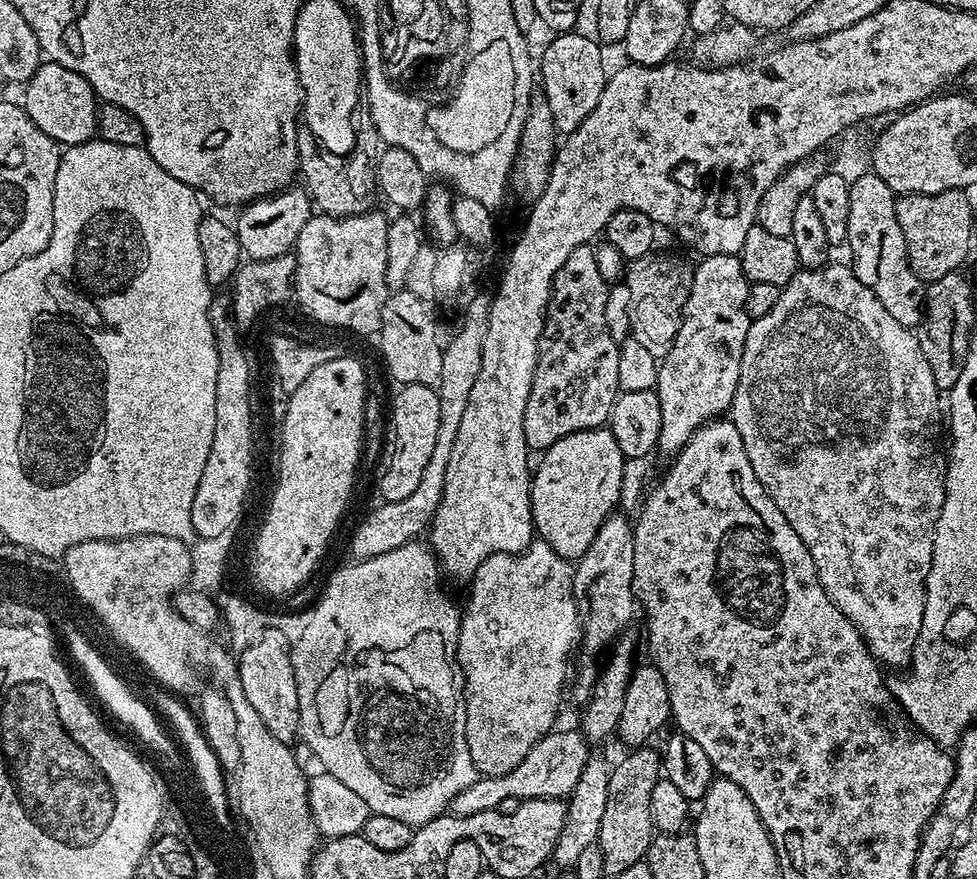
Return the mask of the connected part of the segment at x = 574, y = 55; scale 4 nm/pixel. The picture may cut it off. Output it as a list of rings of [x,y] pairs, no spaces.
[[[576,31],[556,34],[553,41],[538,60],[538,84],[542,94],[550,106],[550,118],[554,118],[557,133],[567,134],[578,130],[586,118],[590,118],[590,110],[598,106],[598,98],[602,98],[606,71],[604,72],[604,56],[601,45],[590,41]]]

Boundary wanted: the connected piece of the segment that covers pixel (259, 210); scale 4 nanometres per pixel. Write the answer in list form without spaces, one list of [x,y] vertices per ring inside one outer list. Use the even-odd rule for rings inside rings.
[[[289,186],[275,196],[264,196],[261,200],[243,205],[239,212],[240,217],[234,220],[234,227],[241,253],[248,260],[265,260],[278,258],[295,249],[302,226],[306,226],[308,219],[314,215],[314,205],[311,195],[303,187]]]

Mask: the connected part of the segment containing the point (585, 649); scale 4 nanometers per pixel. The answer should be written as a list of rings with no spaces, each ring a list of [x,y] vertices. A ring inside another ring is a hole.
[[[613,514],[602,522],[598,534],[594,534],[594,542],[590,542],[590,550],[575,561],[572,574],[576,609],[580,611],[580,639],[578,656],[580,665],[575,665],[574,679],[570,684],[570,696],[580,706],[588,703],[592,697],[592,687],[596,685],[598,661],[616,643],[624,628],[638,612],[636,591],[632,589],[634,582],[634,524],[631,519]],[[596,659],[597,664],[596,664]],[[576,676],[576,681],[575,680]],[[573,683],[573,684],[572,684]]]

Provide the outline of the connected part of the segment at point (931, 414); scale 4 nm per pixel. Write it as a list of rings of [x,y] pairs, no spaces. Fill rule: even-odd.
[[[829,262],[823,268],[809,268],[797,272],[796,277],[780,290],[778,303],[770,314],[752,320],[746,334],[746,346],[742,350],[742,370],[738,374],[738,390],[730,409],[732,425],[742,434],[742,446],[746,446],[746,458],[758,474],[758,482],[774,498],[778,510],[786,514],[786,522],[794,526],[794,534],[810,550],[814,566],[830,602],[846,614],[846,618],[858,630],[868,645],[868,650],[881,665],[892,668],[911,665],[912,651],[922,630],[922,614],[926,606],[926,582],[934,554],[934,538],[938,518],[942,514],[942,502],[946,498],[946,470],[948,462],[945,449],[940,448],[942,436],[942,390],[934,382],[930,362],[922,354],[913,329],[902,326],[874,298],[874,294],[852,273],[847,263]]]

